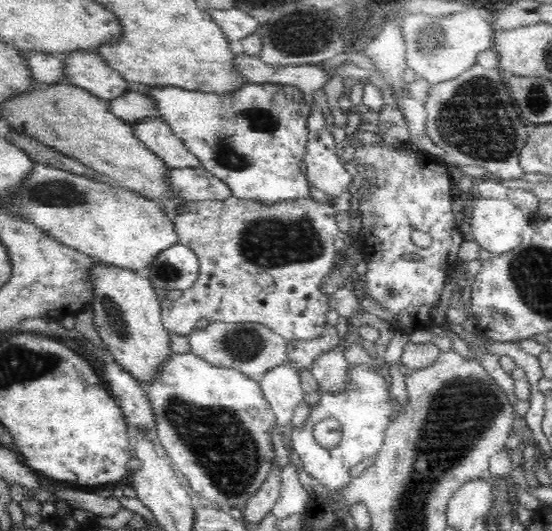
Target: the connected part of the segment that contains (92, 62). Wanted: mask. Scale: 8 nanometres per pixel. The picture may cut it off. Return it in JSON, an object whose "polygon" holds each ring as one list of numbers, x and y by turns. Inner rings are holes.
{"polygon":[[79,50,61,56,65,61,65,80,69,84,89,91,93,96,111,101,129,91,130,82,125,80,99,54]]}

